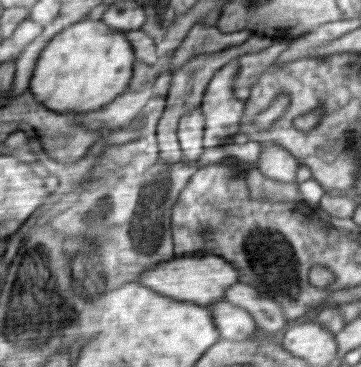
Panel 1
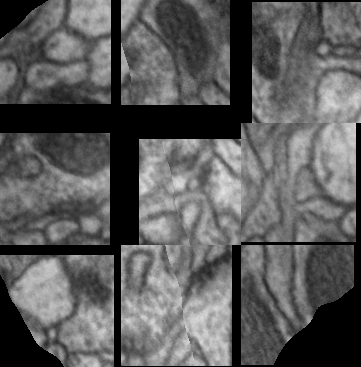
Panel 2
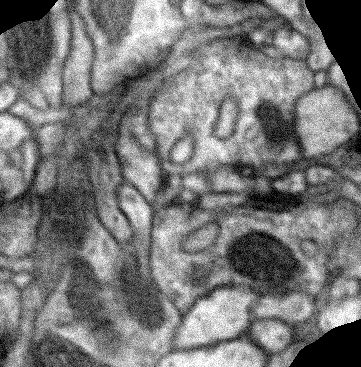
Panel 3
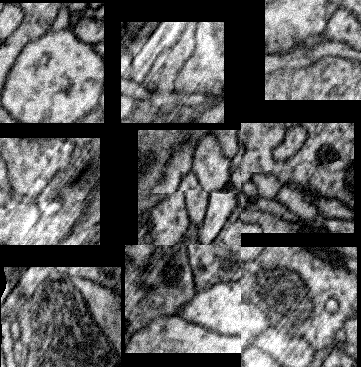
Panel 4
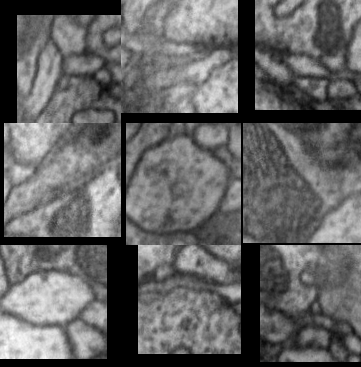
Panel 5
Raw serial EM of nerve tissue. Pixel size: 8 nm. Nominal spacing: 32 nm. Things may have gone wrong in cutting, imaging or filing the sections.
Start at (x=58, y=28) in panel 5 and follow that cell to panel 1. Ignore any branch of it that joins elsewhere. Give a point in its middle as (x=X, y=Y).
(x=223, y=112)

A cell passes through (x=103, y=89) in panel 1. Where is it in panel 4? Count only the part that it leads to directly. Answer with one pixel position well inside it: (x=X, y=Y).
(x=58, y=81)

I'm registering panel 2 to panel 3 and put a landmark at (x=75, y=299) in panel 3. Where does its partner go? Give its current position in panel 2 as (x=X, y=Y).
(x=269, y=36)

